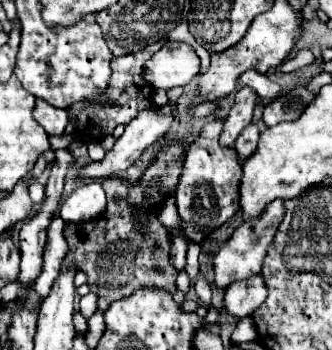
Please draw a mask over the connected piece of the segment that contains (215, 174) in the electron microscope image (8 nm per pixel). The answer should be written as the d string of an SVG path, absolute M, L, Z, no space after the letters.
M215 116L207 122L195 142L189 144L183 172L175 188L177 210L179 216L185 220L189 240L201 242L207 238L215 228L227 222L237 212L237 184L241 180L241 160L233 148L219 144L219 134L223 130L223 118Z

